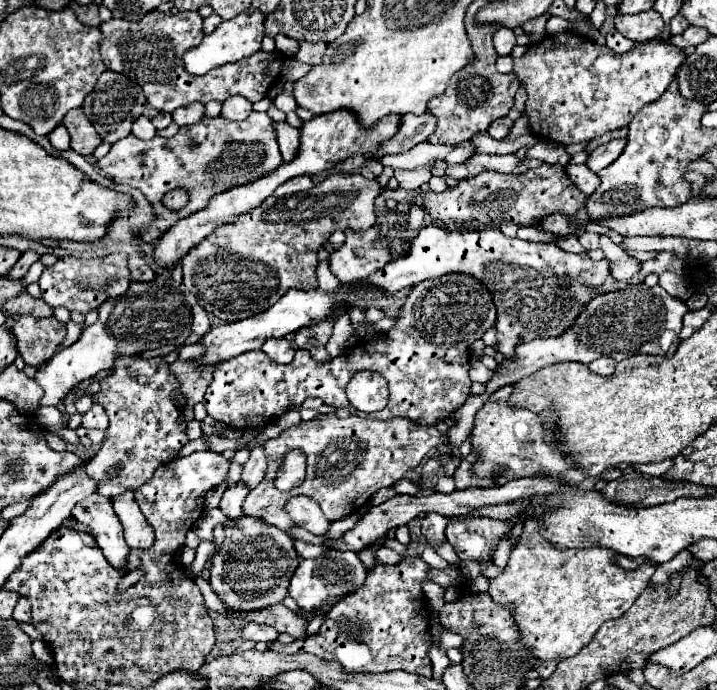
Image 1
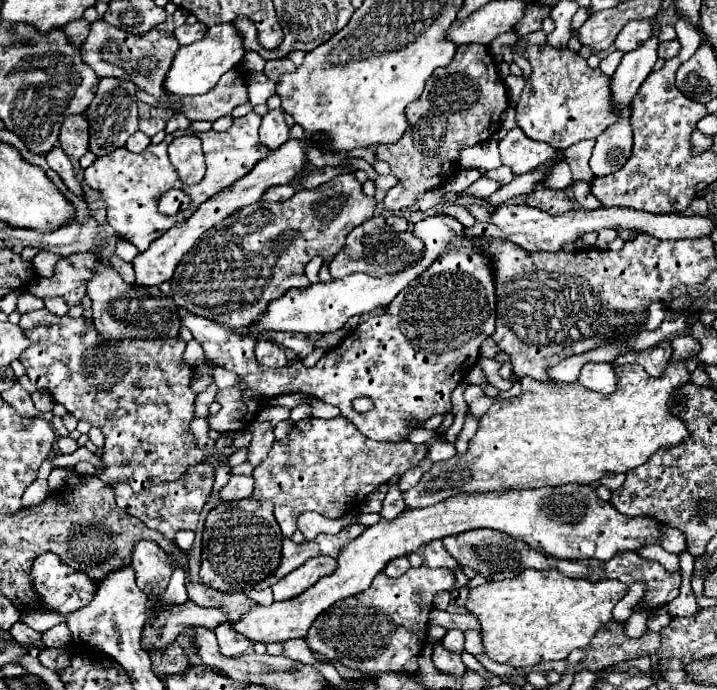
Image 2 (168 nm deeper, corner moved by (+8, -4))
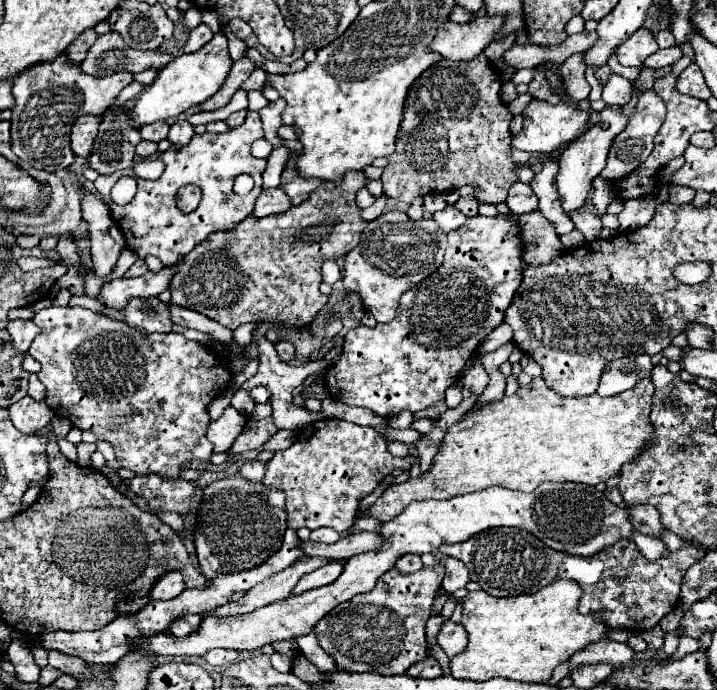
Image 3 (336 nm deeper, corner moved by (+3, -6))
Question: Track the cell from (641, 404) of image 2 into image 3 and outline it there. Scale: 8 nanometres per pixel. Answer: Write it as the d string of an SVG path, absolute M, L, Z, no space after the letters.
M534 378L528 386L518 388L516 394L504 396L502 400L488 402L482 408L464 414L458 422L448 426L442 448L432 460L428 472L418 478L408 478L404 484L390 486L382 492L376 504L362 508L358 516L372 516L382 524L398 516L410 502L414 500L448 500L460 494L478 492L490 486L502 486L520 492L532 492L540 486L540 482L582 482L582 484L600 484L612 476L620 474L620 466L632 462L648 444L654 440L652 424L648 422L650 406L652 406L654 384L650 378L638 382L632 390L602 398L600 394L590 394L584 398L564 398L546 386L542 378Z

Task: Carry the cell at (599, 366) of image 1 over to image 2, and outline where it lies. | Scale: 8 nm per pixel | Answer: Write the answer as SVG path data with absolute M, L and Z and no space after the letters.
M587 362L581 368L581 376L579 376L579 384L583 384L587 390L593 392L615 392L617 386L617 376L611 364L605 362Z

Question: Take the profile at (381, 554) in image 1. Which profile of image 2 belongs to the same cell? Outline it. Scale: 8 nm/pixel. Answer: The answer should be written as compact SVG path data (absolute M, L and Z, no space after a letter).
M395 558L395 560L391 560L387 566L385 566L385 574L387 576L391 576L391 578L397 578L397 576L401 576L401 574L405 574L409 570L409 562L407 562L407 558Z

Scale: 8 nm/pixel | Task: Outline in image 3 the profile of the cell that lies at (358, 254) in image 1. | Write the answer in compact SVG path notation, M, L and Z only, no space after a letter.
M384 212L368 222L360 244L344 256L344 288L364 298L364 310L370 312L376 322L392 322L400 296L442 266L446 244L446 234L440 234L440 228L432 220L414 222L406 212Z

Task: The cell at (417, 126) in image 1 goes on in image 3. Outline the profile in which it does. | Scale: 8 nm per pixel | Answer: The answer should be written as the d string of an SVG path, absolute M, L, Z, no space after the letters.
M296 176L290 184L284 186L284 192L288 194L292 206L298 206L298 204L302 204L302 202L308 198L308 194L310 194L312 190L316 190L316 188L322 186L322 184L324 184L324 182L320 182L320 180L304 180L304 178Z

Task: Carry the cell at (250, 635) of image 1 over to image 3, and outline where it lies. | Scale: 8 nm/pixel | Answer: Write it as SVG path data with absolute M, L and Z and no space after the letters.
M216 648L216 650L210 650L204 660L212 666L230 666L234 664L236 660L240 658L240 652L236 650L224 650L224 648Z

